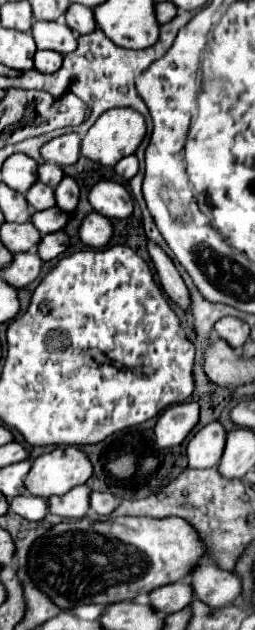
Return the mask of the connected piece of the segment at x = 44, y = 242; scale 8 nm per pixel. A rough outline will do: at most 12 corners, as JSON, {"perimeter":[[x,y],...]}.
{"perimeter":[[64,232],[42,236],[36,254],[46,262],[68,248]]}

